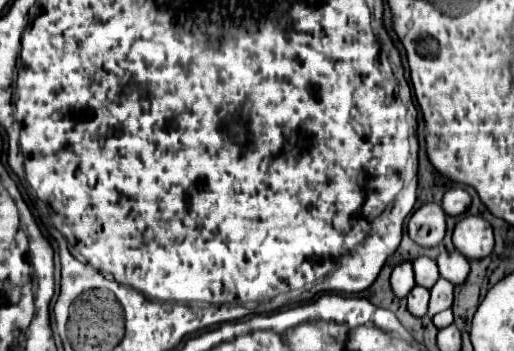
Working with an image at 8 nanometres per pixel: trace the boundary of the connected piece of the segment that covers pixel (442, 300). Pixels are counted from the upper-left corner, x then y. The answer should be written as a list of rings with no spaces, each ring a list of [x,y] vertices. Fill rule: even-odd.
[[[439,278],[437,284],[431,288],[431,300],[429,300],[429,312],[427,316],[433,318],[435,314],[451,308],[453,304],[453,284],[449,284],[449,280]]]

